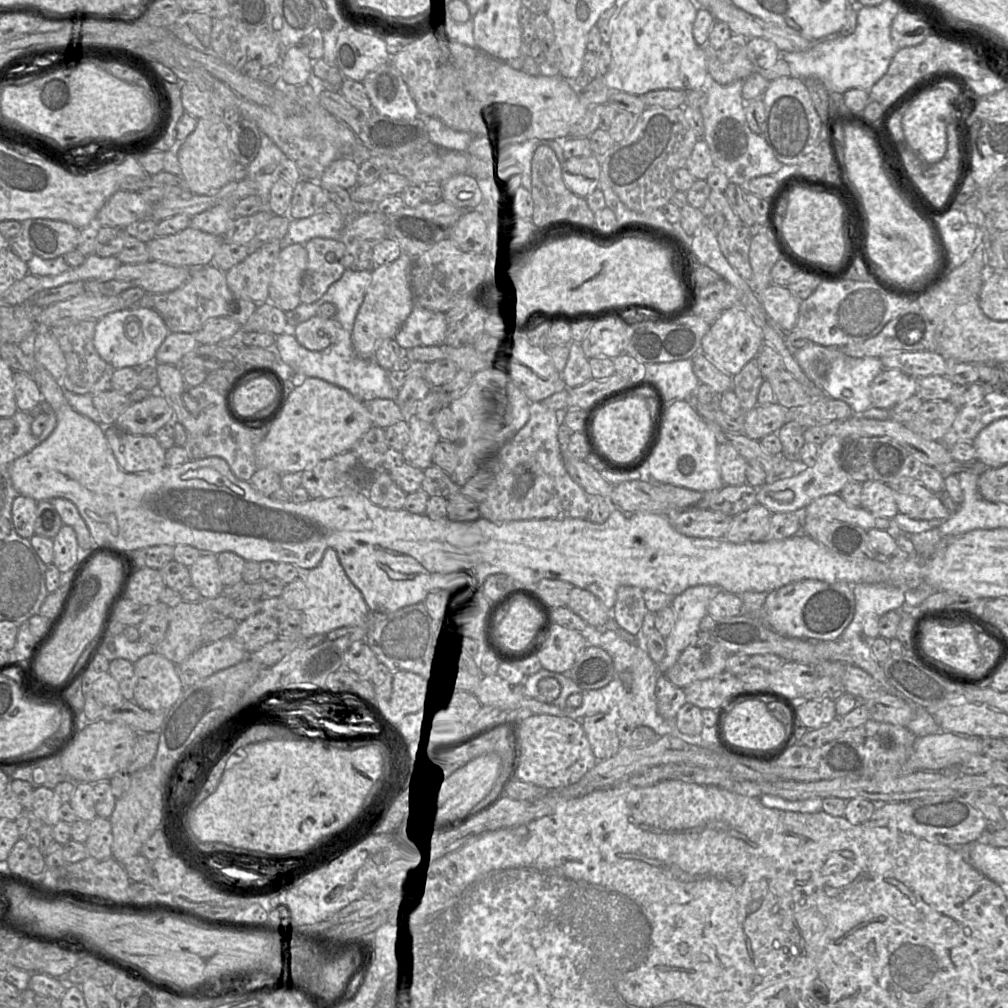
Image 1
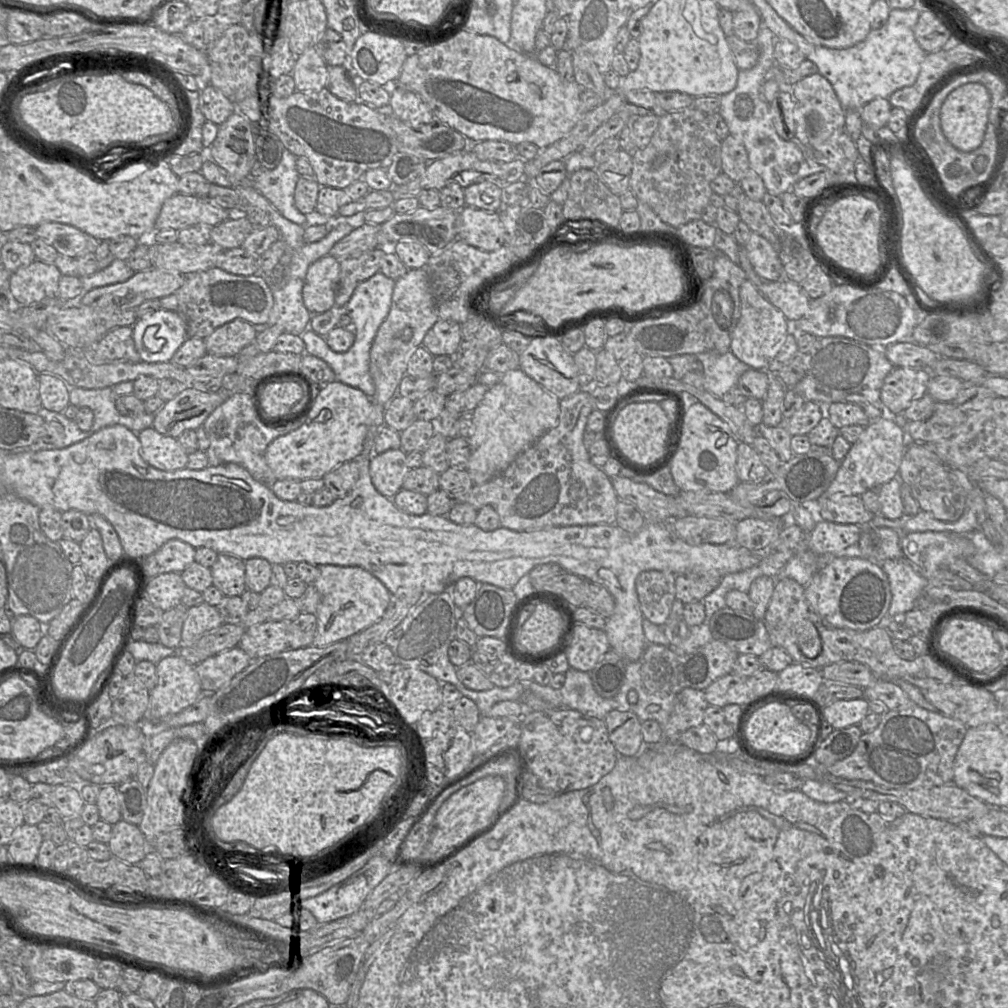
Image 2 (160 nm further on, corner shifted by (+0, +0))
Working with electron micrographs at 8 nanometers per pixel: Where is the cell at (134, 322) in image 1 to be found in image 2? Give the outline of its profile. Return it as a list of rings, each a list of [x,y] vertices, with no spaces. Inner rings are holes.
[[[163,308],[138,318],[132,329],[140,360],[148,363],[170,362],[189,337],[184,318]]]

